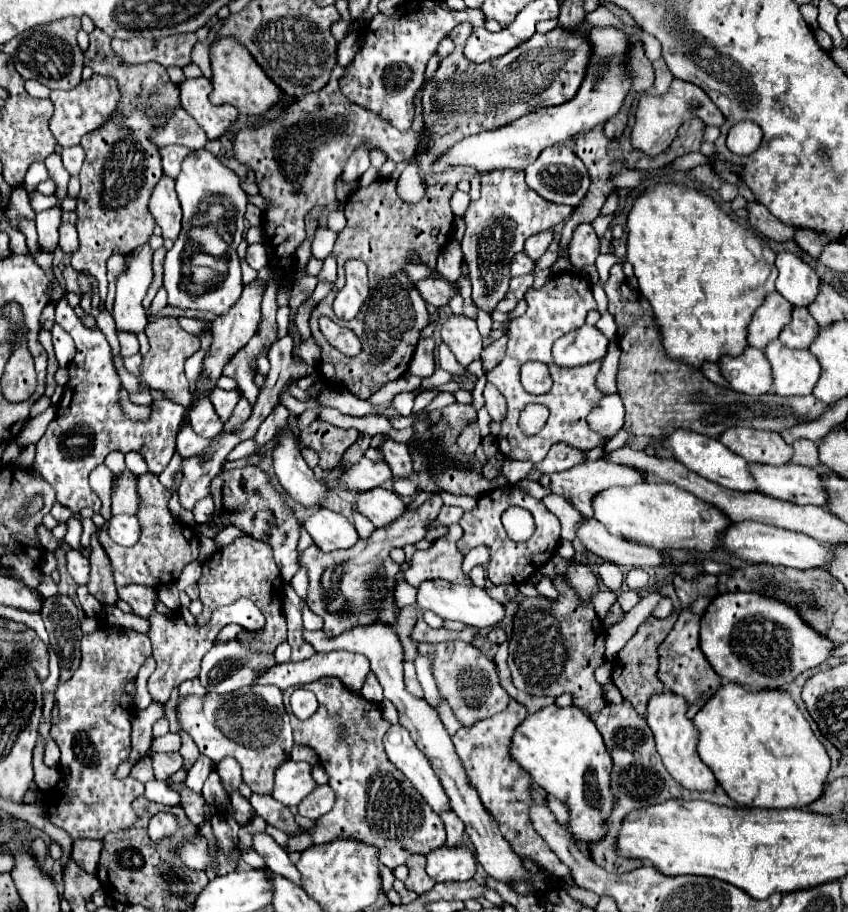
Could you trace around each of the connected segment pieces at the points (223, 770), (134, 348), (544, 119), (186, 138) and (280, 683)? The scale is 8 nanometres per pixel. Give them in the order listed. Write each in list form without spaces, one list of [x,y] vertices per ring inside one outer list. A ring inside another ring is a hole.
[[[231,757],[221,759],[221,763],[217,765],[217,773],[219,773],[225,793],[229,797],[233,791],[239,791],[239,785],[243,783],[243,775],[241,775],[241,765],[235,759],[231,759]]]
[[[117,331],[119,343],[121,343],[121,355],[135,355],[139,351],[139,341],[135,333],[129,331]]]
[[[593,27],[589,39],[593,45],[591,63],[587,67],[587,75],[585,75],[581,89],[577,91],[577,95],[571,101],[557,105],[557,107],[539,109],[539,111],[525,115],[525,117],[521,117],[509,125],[503,125],[499,129],[491,129],[491,131],[483,131],[483,133],[465,137],[463,141],[455,143],[447,153],[443,153],[435,161],[433,171],[441,173],[441,171],[447,171],[449,167],[457,167],[457,165],[473,167],[479,173],[493,171],[493,169],[523,171],[531,161],[537,159],[537,155],[545,147],[573,139],[573,135],[577,135],[581,131],[589,131],[597,123],[607,123],[613,115],[617,115],[623,105],[623,99],[631,87],[631,79],[625,75],[625,57],[627,57],[627,49],[629,49],[629,41],[627,41],[629,35],[625,35],[613,27],[605,27],[605,29]]]
[[[179,107],[163,125],[155,125],[155,129],[151,131],[151,141],[155,141],[159,149],[165,145],[183,145],[195,151],[205,147],[207,135],[203,133],[203,129],[199,129],[195,119],[187,115],[183,107]]]
[[[331,651],[331,653],[315,653],[311,659],[301,661],[301,663],[281,663],[281,665],[269,669],[269,673],[255,679],[253,685],[277,685],[279,689],[285,691],[287,687],[305,685],[305,683],[317,681],[321,677],[339,677],[339,681],[343,681],[343,685],[347,685],[347,689],[361,691],[367,675],[369,675],[367,657],[363,657],[359,653],[351,653],[351,651]]]

